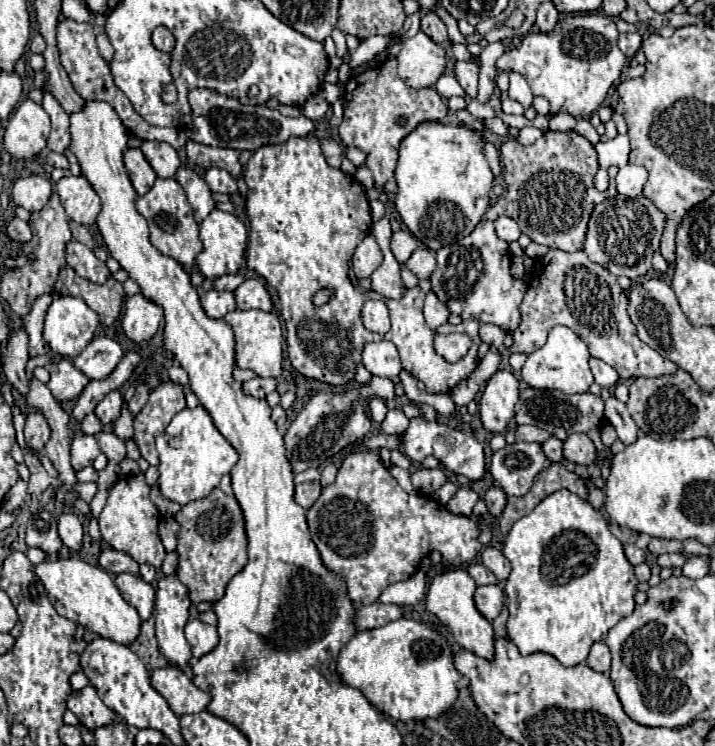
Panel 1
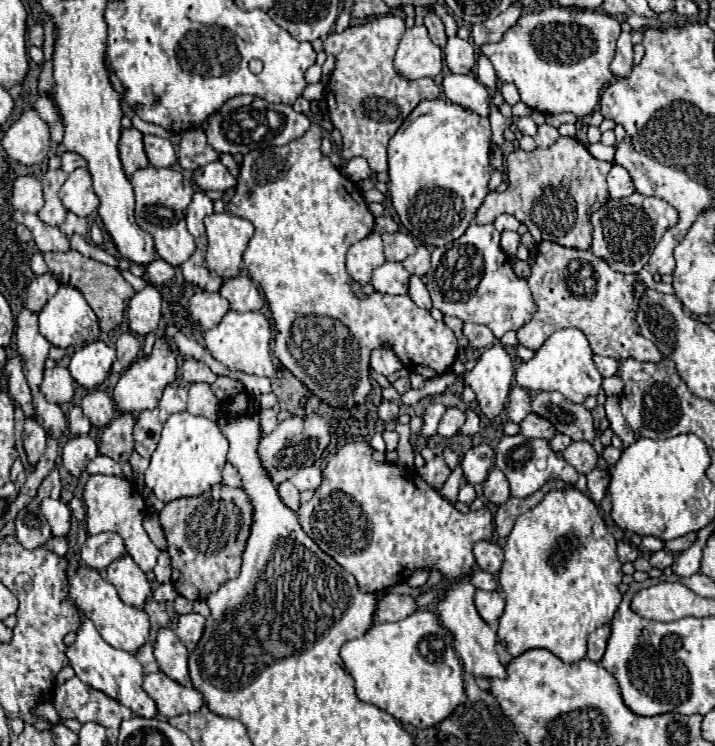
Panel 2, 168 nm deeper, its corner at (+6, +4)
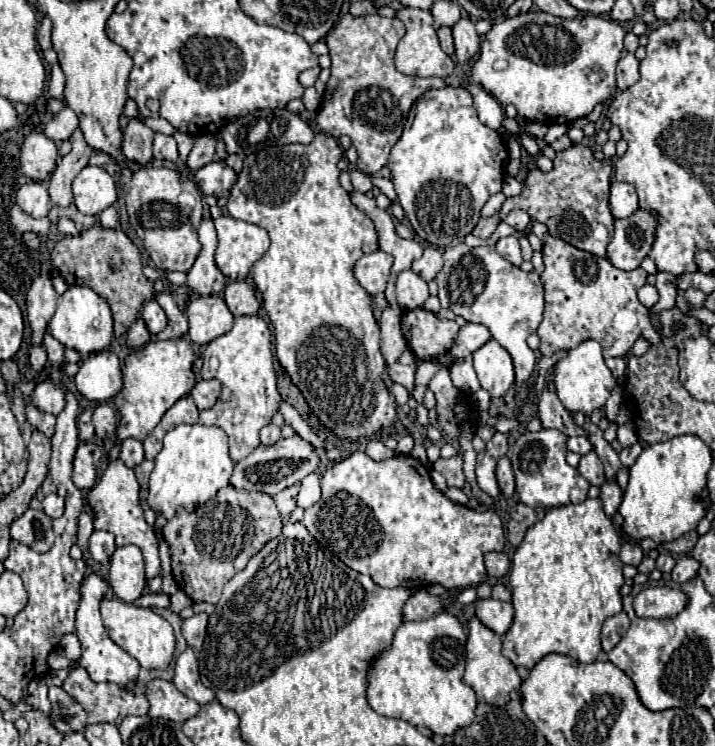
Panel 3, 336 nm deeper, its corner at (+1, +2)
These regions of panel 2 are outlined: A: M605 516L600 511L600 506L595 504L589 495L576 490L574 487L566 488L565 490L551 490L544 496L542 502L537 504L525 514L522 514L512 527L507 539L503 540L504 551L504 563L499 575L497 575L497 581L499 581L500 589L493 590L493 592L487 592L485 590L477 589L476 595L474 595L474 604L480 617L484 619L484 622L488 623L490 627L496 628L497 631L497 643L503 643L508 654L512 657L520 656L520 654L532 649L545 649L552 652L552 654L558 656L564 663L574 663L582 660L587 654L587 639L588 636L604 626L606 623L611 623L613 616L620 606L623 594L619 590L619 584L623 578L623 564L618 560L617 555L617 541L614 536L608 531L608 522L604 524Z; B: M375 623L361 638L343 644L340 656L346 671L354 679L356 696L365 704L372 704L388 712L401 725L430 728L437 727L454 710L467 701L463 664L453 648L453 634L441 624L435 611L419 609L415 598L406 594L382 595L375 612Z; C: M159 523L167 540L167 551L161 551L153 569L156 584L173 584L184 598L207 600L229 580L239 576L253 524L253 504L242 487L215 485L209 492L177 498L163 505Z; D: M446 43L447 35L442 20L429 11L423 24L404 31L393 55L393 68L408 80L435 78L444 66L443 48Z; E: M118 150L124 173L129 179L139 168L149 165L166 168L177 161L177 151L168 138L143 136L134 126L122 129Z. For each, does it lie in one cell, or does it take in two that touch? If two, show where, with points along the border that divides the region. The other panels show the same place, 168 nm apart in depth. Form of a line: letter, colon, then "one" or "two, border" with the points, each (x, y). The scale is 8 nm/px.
A: two, border (500, 589), (504, 596), (505, 606), (498, 618), (496, 627)
B: two, border (418, 609), (395, 621), (375, 623)
C: two, border (167, 551), (170, 556), (171, 582)
D: two, border (424, 23), (423, 25), (429, 37), (442, 49)
E: two, border (143, 136), (143, 150), (149, 164)

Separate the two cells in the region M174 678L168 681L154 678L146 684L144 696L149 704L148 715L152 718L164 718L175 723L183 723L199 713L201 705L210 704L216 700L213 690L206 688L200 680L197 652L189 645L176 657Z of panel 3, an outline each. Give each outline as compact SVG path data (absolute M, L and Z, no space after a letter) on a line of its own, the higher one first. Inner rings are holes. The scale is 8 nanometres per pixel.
M189 645L176 657L172 683L187 698L196 700L199 705L216 700L213 690L206 688L200 680L197 652Z
M154 678L144 690L149 704L148 715L164 718L175 723L183 723L199 713L201 705L179 692L172 681Z

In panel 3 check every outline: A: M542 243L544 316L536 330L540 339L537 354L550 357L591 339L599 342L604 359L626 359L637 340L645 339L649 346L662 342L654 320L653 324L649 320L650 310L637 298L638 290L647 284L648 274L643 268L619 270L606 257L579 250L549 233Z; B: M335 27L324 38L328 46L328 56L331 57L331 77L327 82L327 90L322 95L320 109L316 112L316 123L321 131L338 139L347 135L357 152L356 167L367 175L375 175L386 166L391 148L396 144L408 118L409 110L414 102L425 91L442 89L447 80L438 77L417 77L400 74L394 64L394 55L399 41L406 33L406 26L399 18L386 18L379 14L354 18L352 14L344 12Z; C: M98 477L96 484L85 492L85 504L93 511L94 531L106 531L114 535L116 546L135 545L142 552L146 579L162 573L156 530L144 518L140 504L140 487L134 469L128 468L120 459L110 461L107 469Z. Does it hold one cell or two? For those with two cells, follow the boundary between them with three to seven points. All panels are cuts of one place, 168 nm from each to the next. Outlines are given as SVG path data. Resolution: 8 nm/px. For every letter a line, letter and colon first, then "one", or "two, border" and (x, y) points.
A: one
B: one
C: one

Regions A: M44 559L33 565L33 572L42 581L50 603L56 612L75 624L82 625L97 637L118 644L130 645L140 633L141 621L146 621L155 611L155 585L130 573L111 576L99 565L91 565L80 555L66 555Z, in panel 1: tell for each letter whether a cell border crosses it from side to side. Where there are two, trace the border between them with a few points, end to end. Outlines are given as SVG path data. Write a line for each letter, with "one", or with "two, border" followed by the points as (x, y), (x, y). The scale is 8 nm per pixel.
A: two, border (114, 576), (115, 586), (119, 593), (137, 612), (141, 620)

